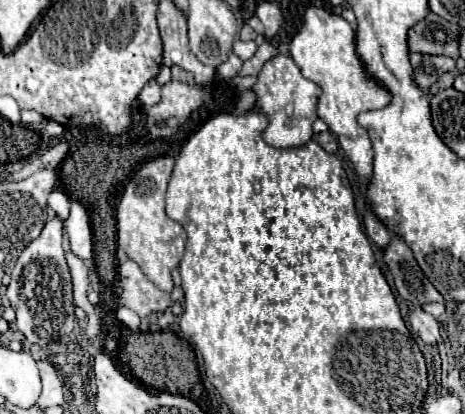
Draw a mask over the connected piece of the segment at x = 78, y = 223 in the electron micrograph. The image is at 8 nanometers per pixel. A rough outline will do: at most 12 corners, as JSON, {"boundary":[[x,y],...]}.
{"boundary":[[71,201],[65,221],[71,251],[93,257],[89,205]]}

